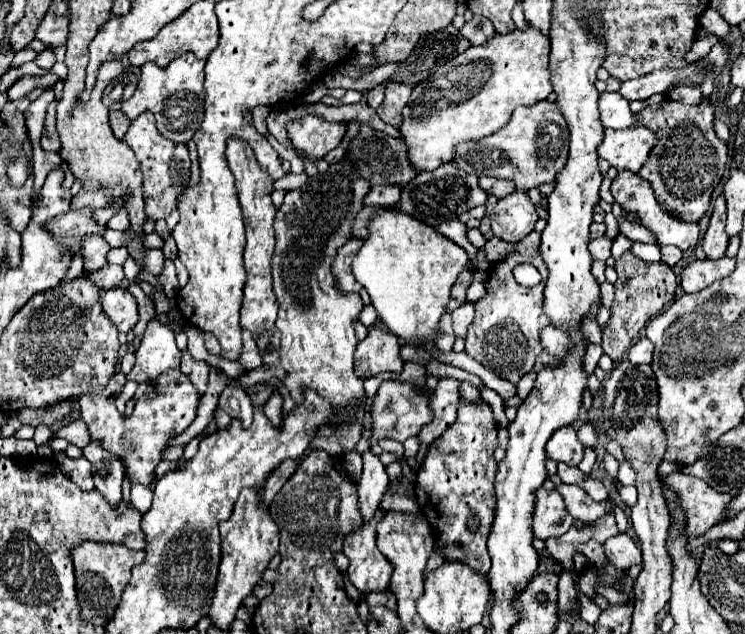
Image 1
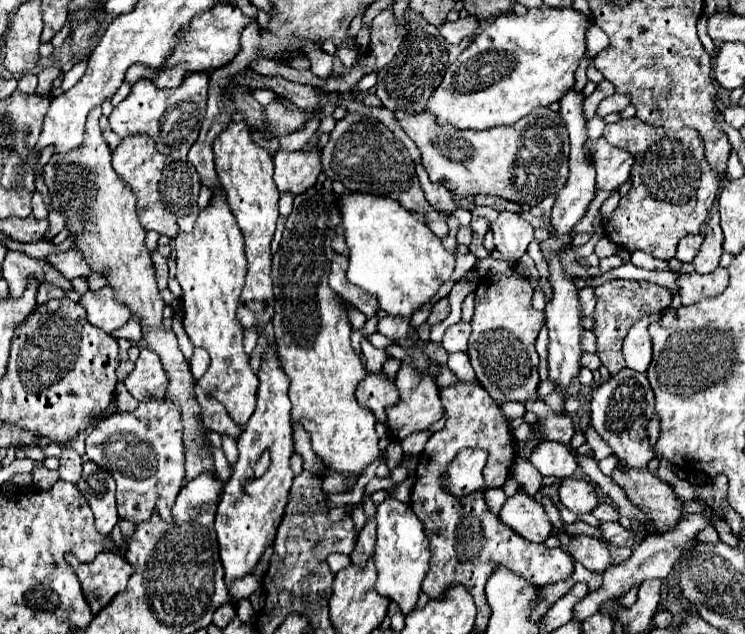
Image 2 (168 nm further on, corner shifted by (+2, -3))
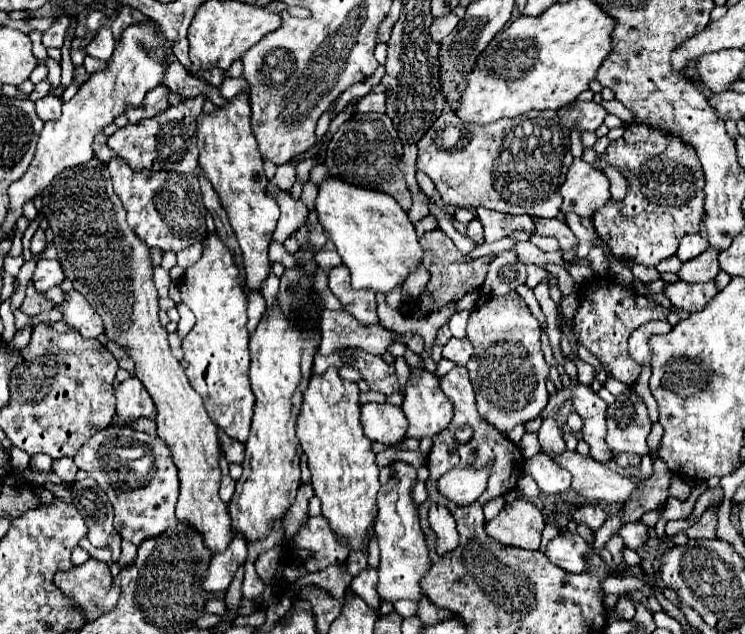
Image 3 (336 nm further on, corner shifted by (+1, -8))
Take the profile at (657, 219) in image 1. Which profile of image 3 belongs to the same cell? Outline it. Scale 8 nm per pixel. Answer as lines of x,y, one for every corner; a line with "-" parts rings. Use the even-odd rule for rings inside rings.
688,234
688,236
684,236
684,238
680,240
680,246
678,246
676,256
678,256
682,262
686,262
686,260
692,260
692,258
696,258
698,254
702,254
706,248
708,248
708,240
706,240
706,238
702,238
700,234

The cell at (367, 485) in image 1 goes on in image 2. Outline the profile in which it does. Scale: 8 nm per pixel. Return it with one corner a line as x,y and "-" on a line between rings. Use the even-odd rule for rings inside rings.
369,517
365,527
359,531
355,551
351,553
351,561
355,561
355,565
363,565
363,561
373,553
373,549
375,549
375,517

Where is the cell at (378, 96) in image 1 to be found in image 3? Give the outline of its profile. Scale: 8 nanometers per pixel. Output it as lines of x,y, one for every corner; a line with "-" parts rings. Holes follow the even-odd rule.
368,94
358,102
358,112
384,112
386,96
384,94

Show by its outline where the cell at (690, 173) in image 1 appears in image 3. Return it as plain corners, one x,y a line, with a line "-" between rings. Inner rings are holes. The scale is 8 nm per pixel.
628,126
620,140
610,142
600,164
618,168
626,182
628,192
624,200
610,200
594,212
592,224
600,240
614,256
632,258
636,264
654,268
662,258
676,252
678,242
686,234
700,230
704,218
704,176
698,156
690,144
668,134
658,134
650,126

